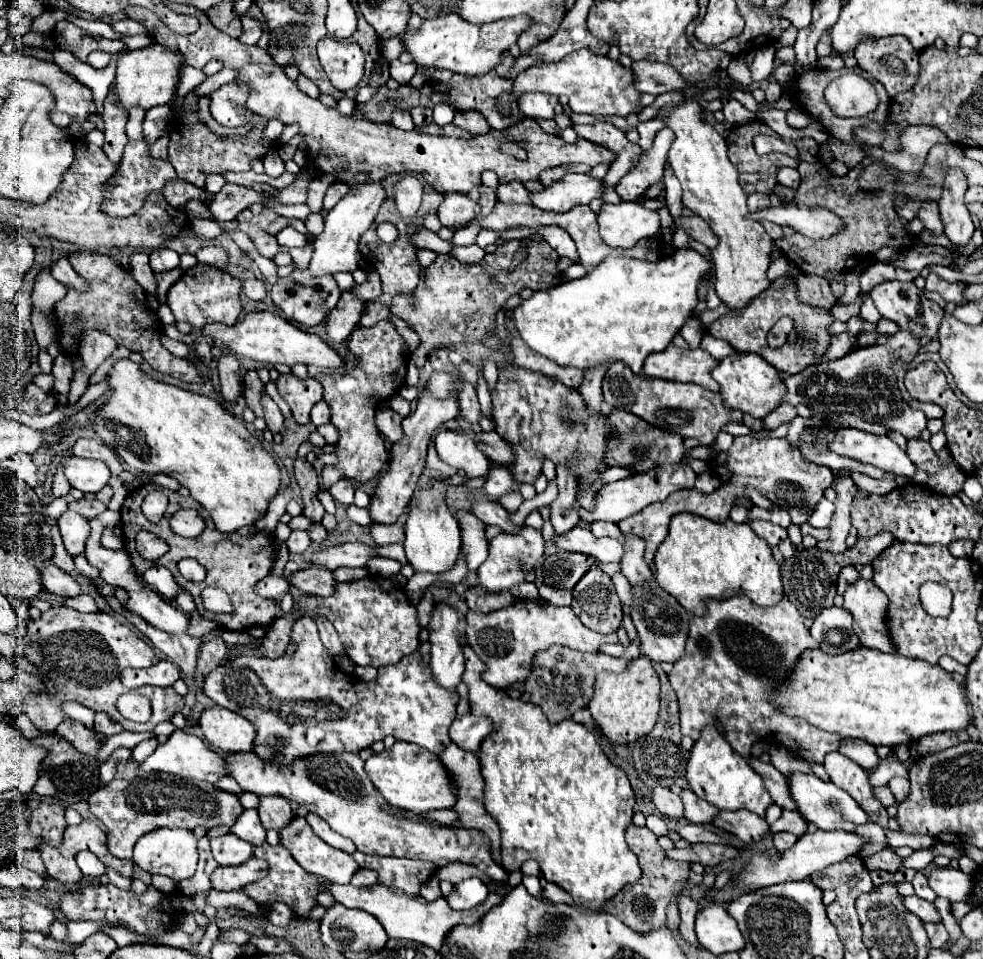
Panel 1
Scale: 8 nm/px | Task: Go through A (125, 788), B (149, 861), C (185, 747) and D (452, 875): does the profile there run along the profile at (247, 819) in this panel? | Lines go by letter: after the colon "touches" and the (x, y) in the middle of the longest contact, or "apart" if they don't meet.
A: touches (237, 818)
B: apart
C: apart
D: apart

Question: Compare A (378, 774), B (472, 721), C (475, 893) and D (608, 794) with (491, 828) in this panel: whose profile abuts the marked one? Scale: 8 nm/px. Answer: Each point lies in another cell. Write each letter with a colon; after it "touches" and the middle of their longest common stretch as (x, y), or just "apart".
A: touches (451, 779)
B: touches (463, 748)
C: apart
D: touches (487, 810)

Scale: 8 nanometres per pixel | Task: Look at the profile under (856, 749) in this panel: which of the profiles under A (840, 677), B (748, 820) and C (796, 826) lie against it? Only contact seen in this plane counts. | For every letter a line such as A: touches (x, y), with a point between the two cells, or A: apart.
A: touches (861, 739)
B: apart
C: apart

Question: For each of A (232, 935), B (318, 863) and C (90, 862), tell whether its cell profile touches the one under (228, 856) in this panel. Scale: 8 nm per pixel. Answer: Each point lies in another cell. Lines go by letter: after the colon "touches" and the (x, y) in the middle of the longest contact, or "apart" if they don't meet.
A: apart
B: apart
C: apart

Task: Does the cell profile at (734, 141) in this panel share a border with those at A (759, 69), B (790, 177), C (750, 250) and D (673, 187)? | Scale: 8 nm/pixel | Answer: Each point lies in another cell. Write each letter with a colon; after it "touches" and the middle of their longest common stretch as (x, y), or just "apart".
A: apart
B: touches (779, 170)
C: touches (736, 168)
D: apart

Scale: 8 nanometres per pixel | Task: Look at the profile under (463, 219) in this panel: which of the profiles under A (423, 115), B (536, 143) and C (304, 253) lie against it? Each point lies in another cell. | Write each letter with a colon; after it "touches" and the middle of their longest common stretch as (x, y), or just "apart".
A: apart
B: touches (455, 192)
C: apart

